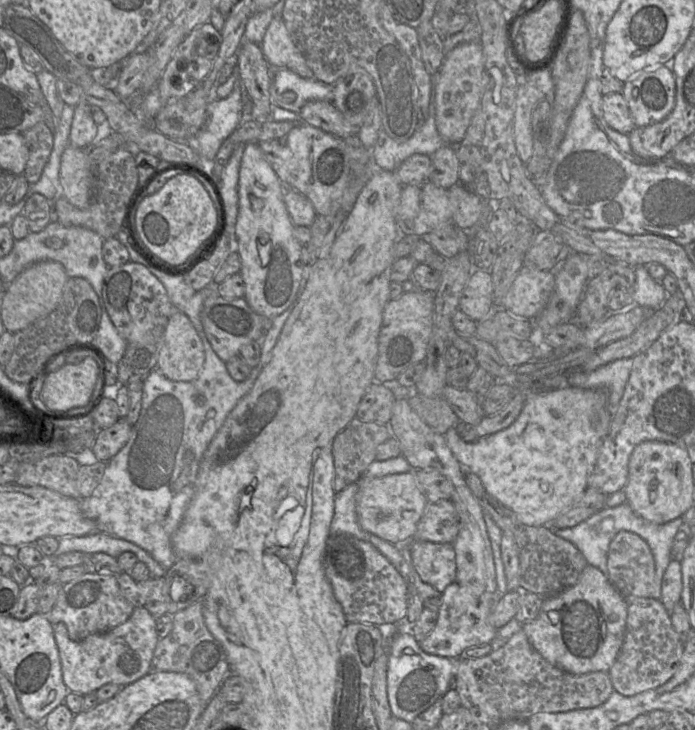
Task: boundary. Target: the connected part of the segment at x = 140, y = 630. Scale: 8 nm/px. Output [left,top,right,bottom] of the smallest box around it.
[54,607,159,696]

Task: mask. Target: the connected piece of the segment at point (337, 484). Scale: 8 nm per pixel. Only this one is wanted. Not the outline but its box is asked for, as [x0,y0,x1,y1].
[332,418,391,492]

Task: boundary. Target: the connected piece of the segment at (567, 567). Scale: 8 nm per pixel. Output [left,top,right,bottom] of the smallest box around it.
[464,469,588,597]

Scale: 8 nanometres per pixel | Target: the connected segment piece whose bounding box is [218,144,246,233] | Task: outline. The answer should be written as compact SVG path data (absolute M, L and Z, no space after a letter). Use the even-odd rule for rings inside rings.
M246 145L237 146L224 166L219 186L219 200L224 215L226 233L229 225L234 225L238 216L238 181L241 160Z

